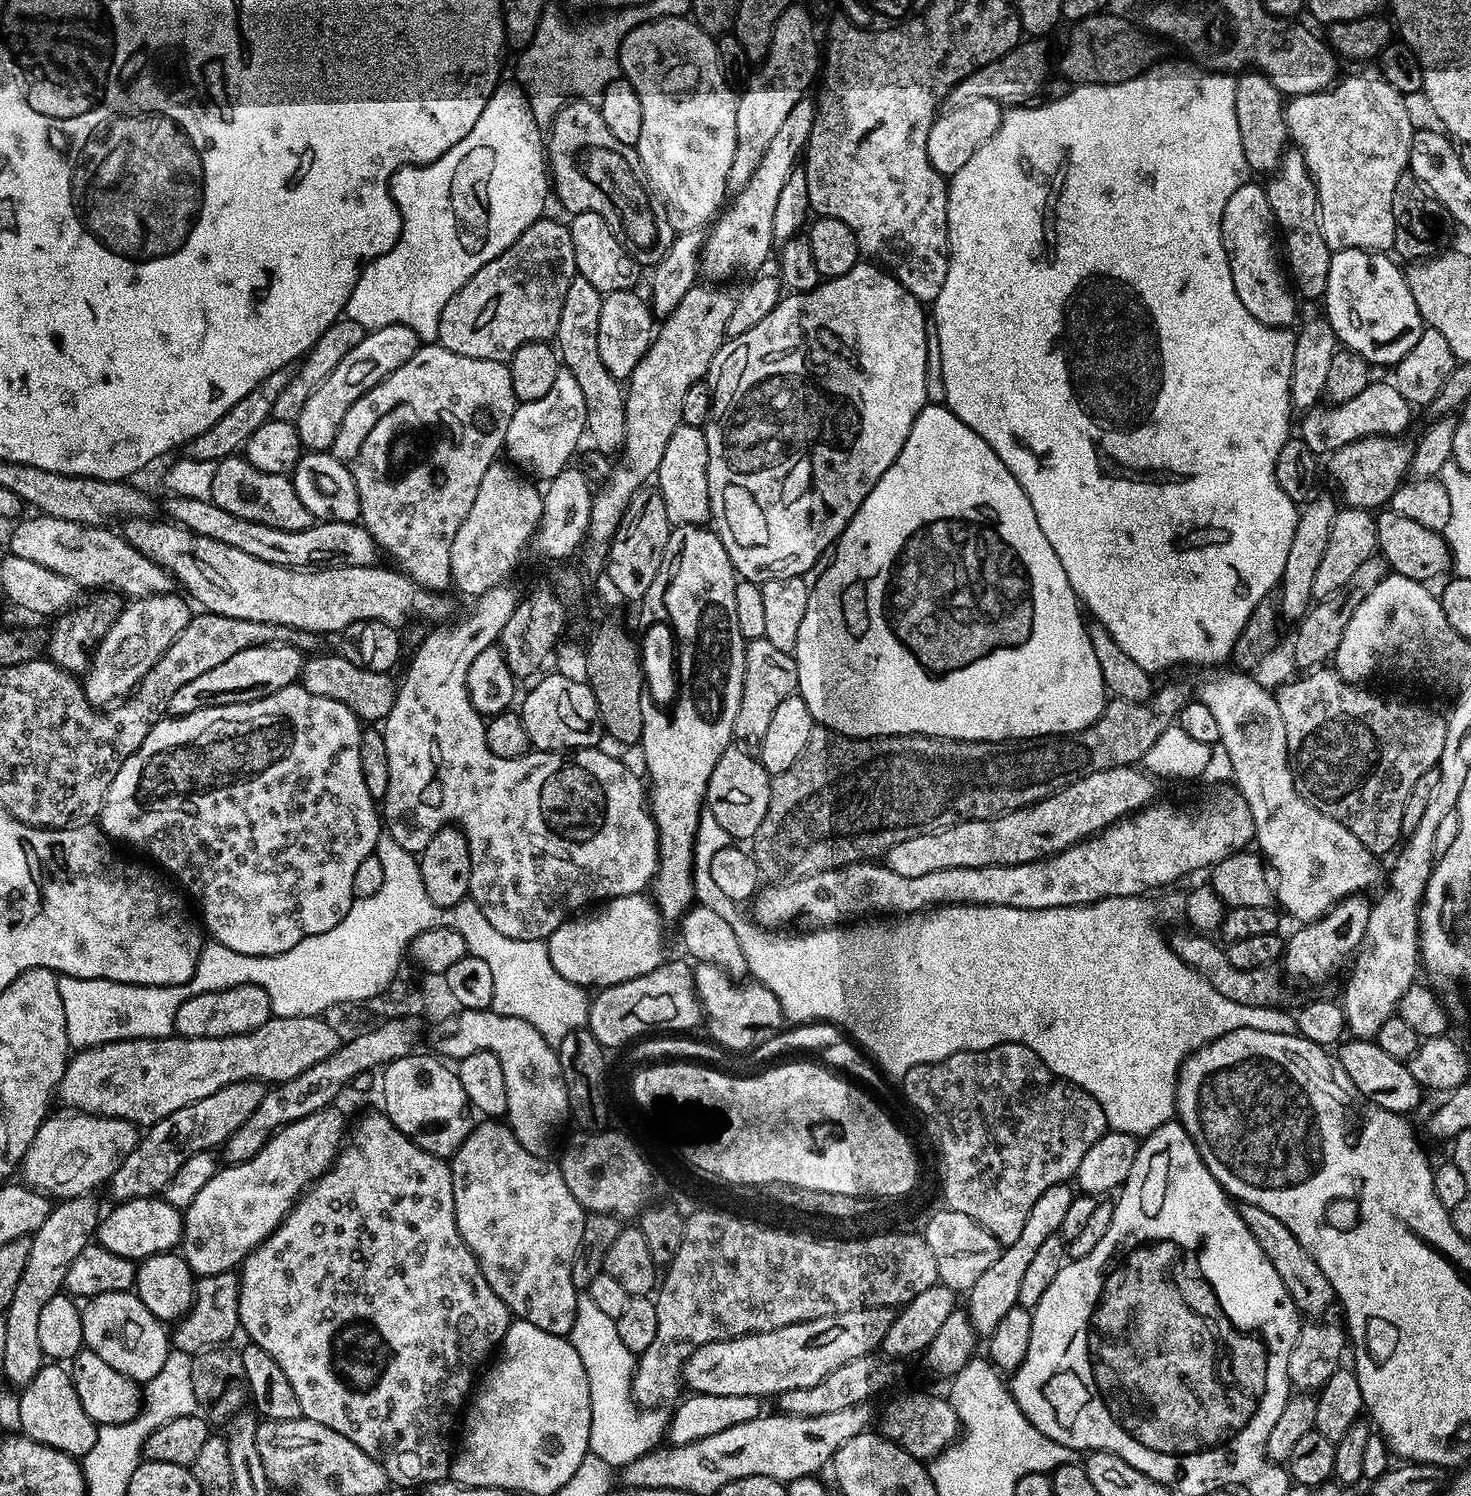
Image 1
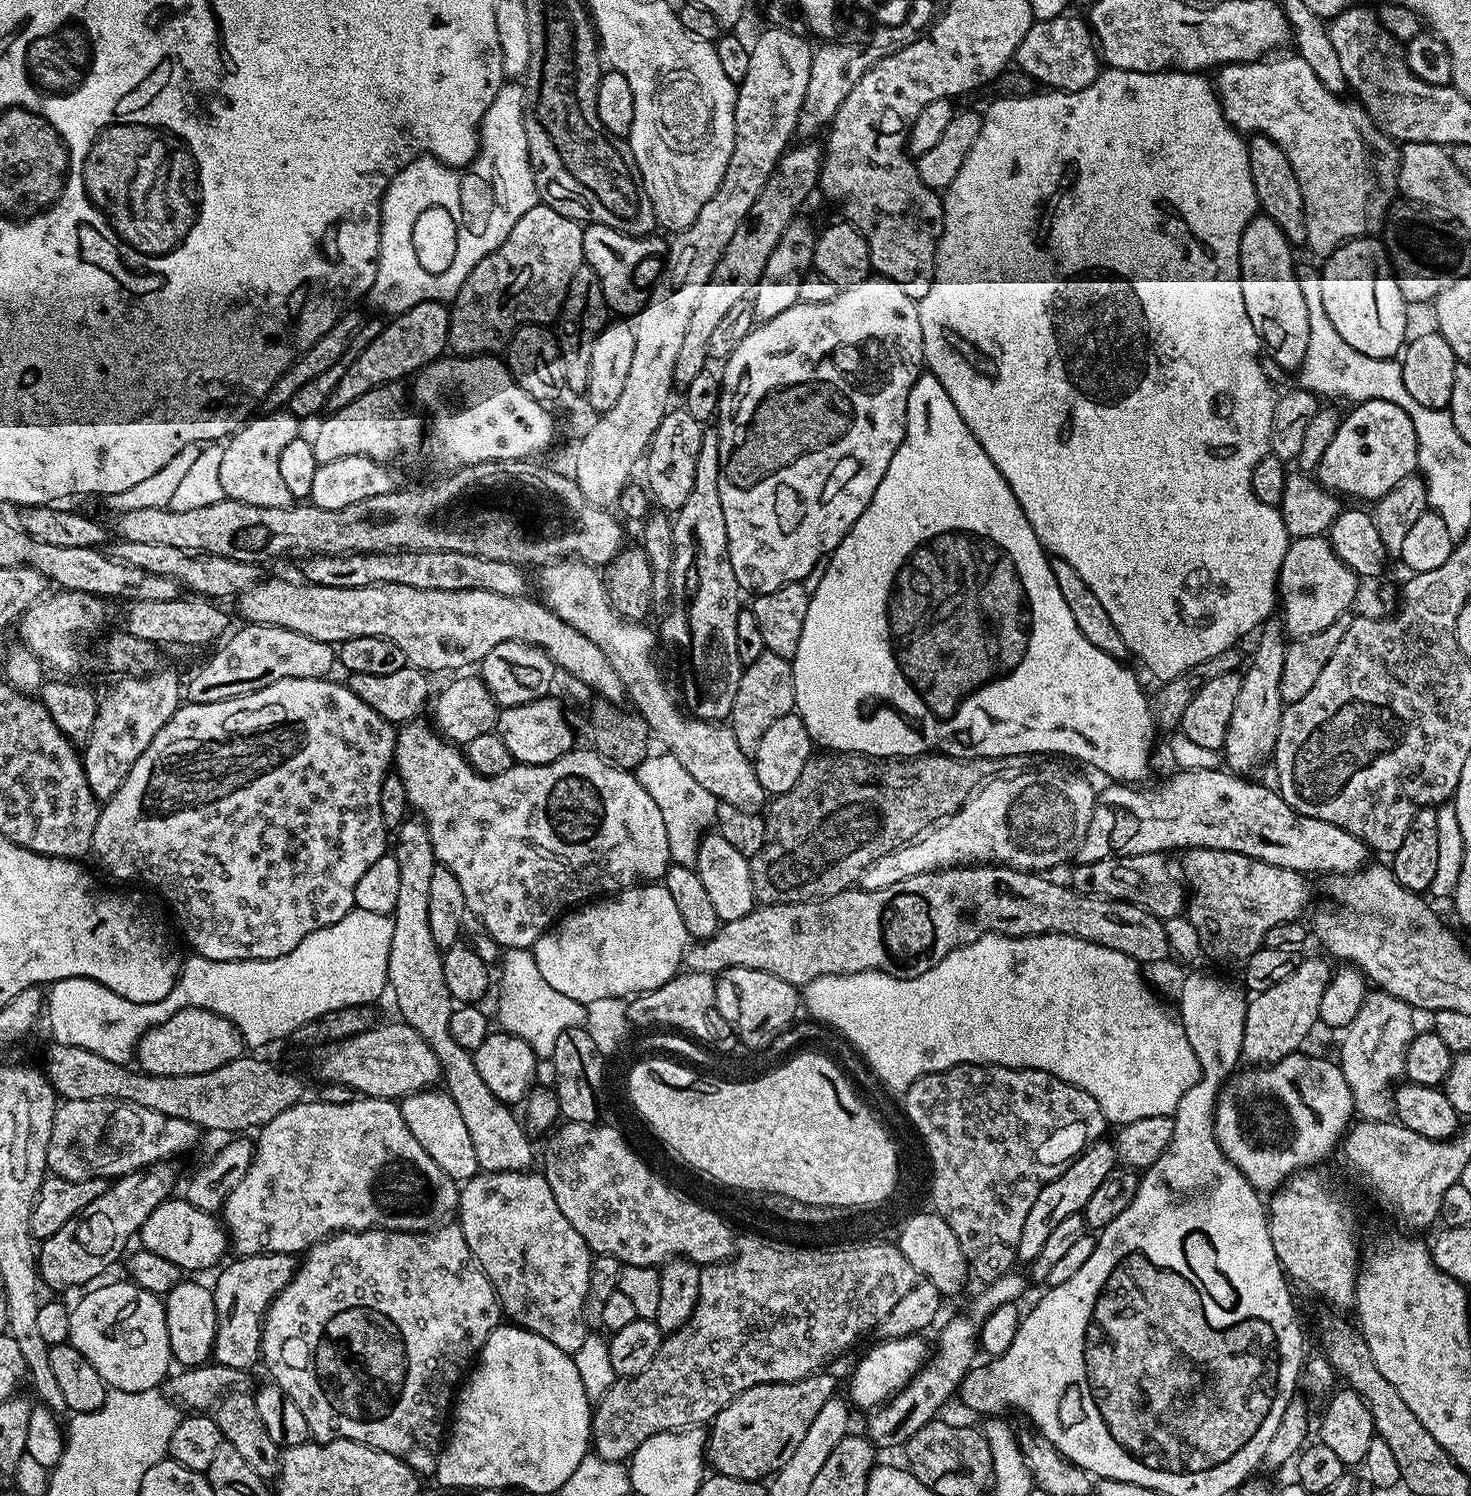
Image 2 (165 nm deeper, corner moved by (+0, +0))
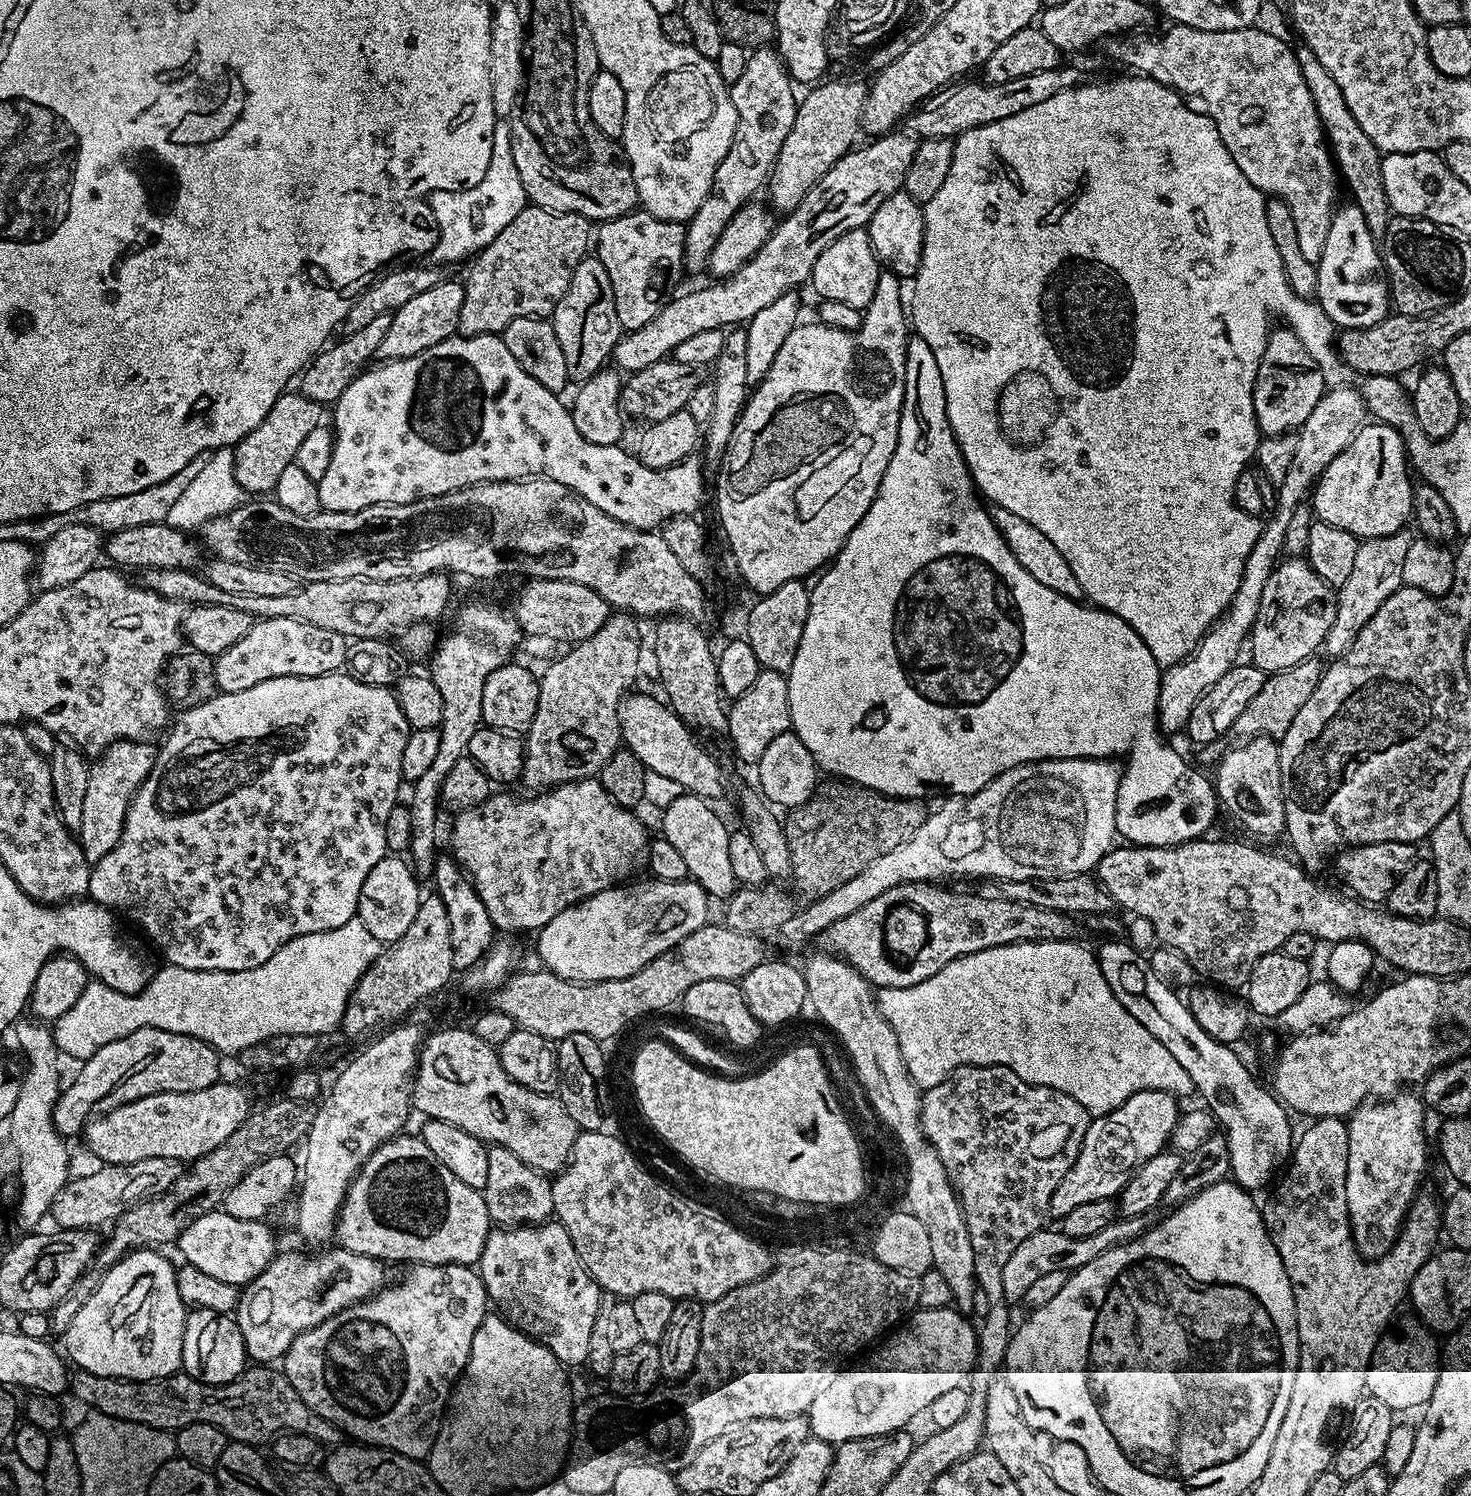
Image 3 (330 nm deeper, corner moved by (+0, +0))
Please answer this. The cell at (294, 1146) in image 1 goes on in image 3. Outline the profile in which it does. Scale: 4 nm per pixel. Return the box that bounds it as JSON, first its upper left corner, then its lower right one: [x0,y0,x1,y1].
[334,1134,490,1265]

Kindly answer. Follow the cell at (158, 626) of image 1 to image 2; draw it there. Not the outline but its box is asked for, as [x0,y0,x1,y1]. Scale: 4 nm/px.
[82,666,182,802]

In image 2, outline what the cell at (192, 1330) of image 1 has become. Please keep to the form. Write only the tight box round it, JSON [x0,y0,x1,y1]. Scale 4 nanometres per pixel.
[211,1252,298,1370]

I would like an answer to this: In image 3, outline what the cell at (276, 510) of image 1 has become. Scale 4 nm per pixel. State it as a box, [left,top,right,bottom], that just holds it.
[234,390,322,494]

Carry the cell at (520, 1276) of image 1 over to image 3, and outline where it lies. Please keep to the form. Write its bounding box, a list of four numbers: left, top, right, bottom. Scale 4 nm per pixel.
[478,1222,602,1369]

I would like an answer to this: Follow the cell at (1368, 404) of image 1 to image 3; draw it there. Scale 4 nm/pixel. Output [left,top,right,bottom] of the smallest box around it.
[1310,422,1414,540]

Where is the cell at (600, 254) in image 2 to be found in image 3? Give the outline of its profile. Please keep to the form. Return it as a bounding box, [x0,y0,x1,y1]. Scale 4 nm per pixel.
[594,210,686,332]

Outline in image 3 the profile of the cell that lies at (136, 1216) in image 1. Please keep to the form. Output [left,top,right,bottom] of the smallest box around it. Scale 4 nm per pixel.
[178,1210,277,1286]

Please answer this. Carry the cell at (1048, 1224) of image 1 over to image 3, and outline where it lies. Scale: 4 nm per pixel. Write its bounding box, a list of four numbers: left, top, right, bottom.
[1049,1092,1182,1218]

